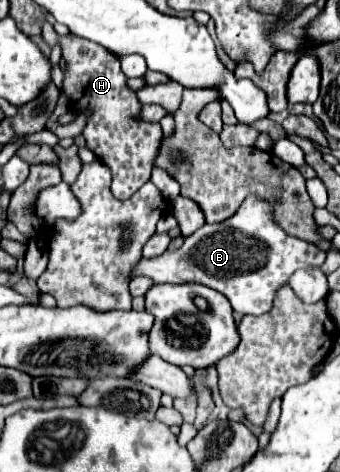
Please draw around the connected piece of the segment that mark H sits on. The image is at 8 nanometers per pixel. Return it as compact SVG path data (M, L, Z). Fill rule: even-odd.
M44 24L42 36L50 46L58 42L62 44L62 56L68 64L68 72L64 74L64 90L70 96L72 108L76 112L92 110L92 116L82 132L88 150L92 150L94 156L112 170L112 194L120 200L130 198L144 182L150 180L156 148L162 140L160 124L136 120L142 104L138 102L136 92L126 86L126 76L120 70L118 56L110 56L106 48L98 48L98 44L82 40L74 34L58 36L52 24Z

